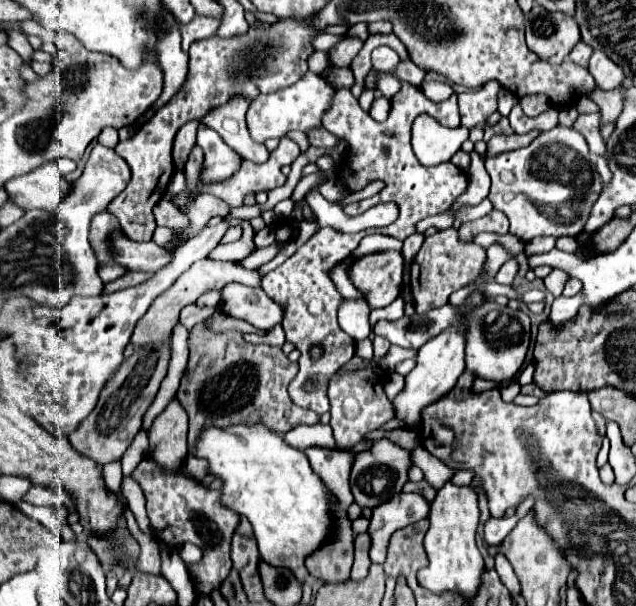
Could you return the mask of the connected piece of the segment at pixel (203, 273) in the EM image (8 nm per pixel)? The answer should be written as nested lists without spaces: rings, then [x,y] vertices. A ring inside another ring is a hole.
[[[211,259],[197,261],[195,265],[191,265],[189,271],[185,271],[175,281],[175,285],[171,289],[167,289],[163,295],[159,295],[153,301],[153,305],[149,307],[145,317],[141,317],[141,321],[135,325],[135,331],[133,331],[133,337],[131,337],[133,347],[151,347],[155,343],[167,343],[171,339],[175,323],[179,323],[179,311],[185,305],[195,303],[207,291],[221,291],[227,281],[239,281],[239,283],[245,283],[245,285],[259,285],[261,277],[257,275],[257,271],[247,271],[235,261],[231,261],[231,263],[229,261],[211,261]]]

